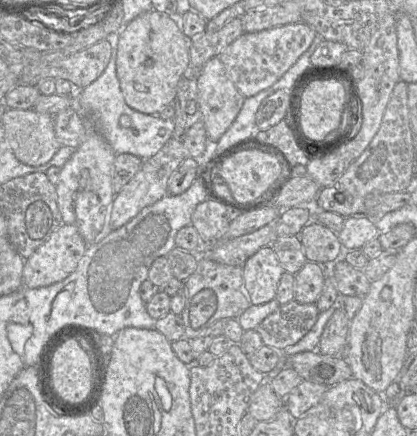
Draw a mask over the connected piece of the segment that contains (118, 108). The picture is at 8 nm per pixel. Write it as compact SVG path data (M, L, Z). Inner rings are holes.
M118 34L107 38L111 39L112 46L110 61L96 80L75 92L75 105L93 122L95 130L102 135L116 154L130 153L144 160L155 155L173 136L174 119L164 120L159 114L145 114L127 105L116 72Z

